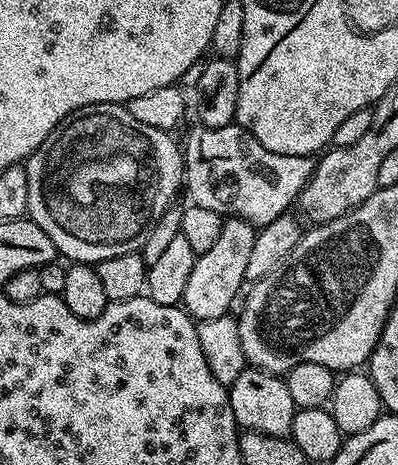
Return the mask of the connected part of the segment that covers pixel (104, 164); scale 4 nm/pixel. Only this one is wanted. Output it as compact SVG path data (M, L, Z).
M102 101L99 105L81 107L77 113L71 113L65 119L61 119L61 123L57 123L57 127L53 127L53 131L49 131L45 143L41 143L41 147L37 147L37 151L33 151L27 158L25 168L29 179L29 203L26 216L33 223L37 223L37 227L41 227L41 231L45 231L45 235L49 235L49 239L53 239L56 254L60 258L68 257L63 259L71 263L96 266L105 259L113 259L113 255L140 252L149 231L161 219L161 215L165 215L165 211L172 208L174 201L171 200L181 193L181 186L185 181L181 145L173 138L171 133L161 131L157 127L149 127L138 119L133 119L133 115L129 115L126 104L110 105L109 102Z

